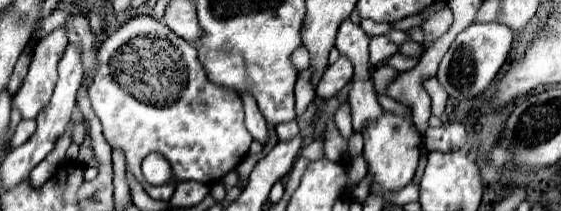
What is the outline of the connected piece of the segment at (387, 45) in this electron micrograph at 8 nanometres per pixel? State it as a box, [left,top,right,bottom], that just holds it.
[370,35,398,65]

